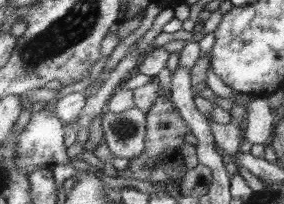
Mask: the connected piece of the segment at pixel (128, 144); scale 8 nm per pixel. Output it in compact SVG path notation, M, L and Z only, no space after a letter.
M133 106L121 113L102 114L103 137L117 157L137 157L146 146L146 113Z

